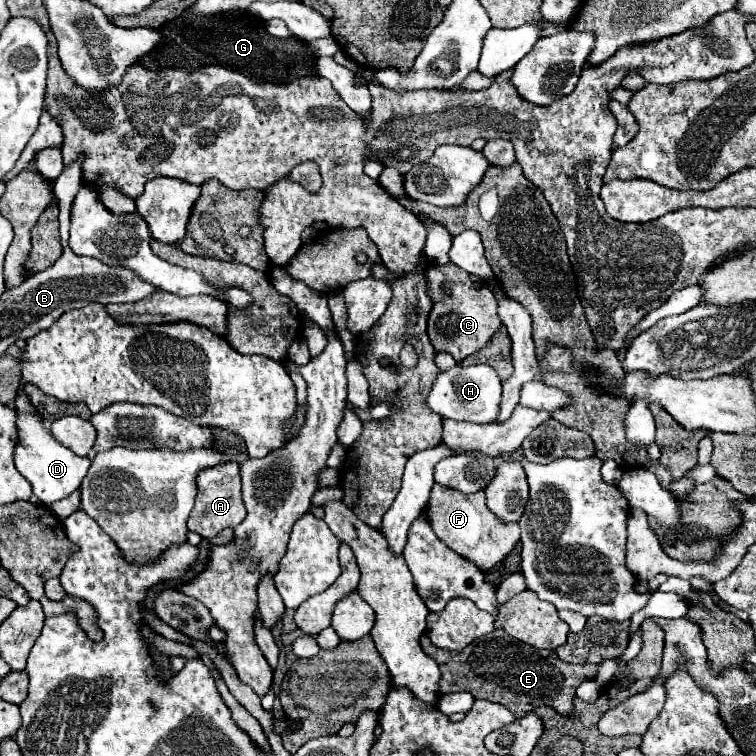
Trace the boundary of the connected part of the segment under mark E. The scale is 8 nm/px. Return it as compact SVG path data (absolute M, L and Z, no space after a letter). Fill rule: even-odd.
M494 629L458 653L450 653L432 645L426 633L420 637L420 645L424 653L430 655L440 667L440 693L468 691L474 695L474 699L486 699L508 707L516 717L522 717L540 705L550 705L558 713L570 715L576 683L580 685L580 681L596 677L596 665L564 663L552 649L536 649L516 641L504 629Z

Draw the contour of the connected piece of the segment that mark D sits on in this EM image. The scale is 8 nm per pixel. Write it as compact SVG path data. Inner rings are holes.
M28 397L16 399L16 409L20 409L20 443L16 449L16 469L32 483L34 495L40 499L40 503L50 505L58 499L68 497L72 491L76 491L90 467L88 457L78 457L64 445L60 445L42 425L42 419L32 411L32 405L28 405Z

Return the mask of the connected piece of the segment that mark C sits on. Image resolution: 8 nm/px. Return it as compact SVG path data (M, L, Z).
M454 263L430 265L428 269L430 293L434 297L434 307L428 317L428 335L434 349L452 353L452 357L462 363L474 351L486 347L492 335L500 329L500 319L496 313L496 299L488 291L486 281L460 269Z

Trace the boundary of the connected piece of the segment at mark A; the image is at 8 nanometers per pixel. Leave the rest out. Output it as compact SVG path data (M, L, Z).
M224 463L224 465L216 465L216 469L206 469L204 473L200 473L196 481L198 481L198 495L196 495L196 503L188 519L190 531L202 537L214 539L222 529L236 527L244 521L246 507L244 507L242 493L240 493L238 463Z

